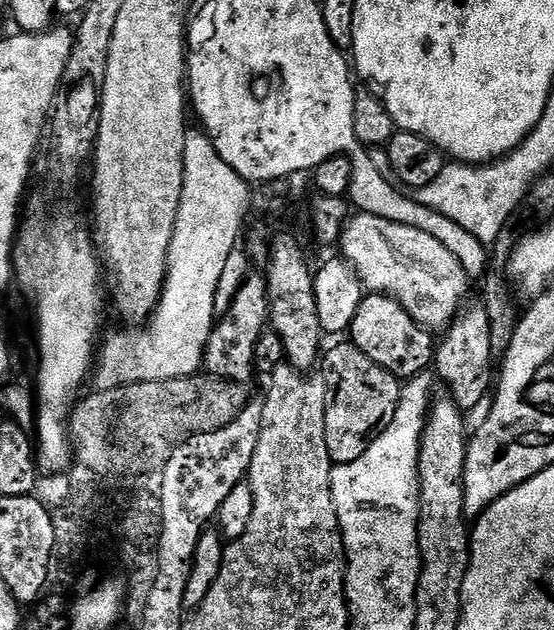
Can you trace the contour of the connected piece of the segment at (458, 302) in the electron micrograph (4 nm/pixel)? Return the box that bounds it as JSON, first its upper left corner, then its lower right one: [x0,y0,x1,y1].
[341,212,472,330]

